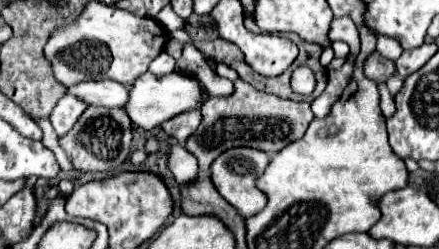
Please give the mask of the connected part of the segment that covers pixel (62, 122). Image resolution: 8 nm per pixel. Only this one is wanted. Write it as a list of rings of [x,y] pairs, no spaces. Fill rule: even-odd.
[[[64,95],[56,103],[56,107],[52,109],[52,113],[50,113],[50,123],[56,129],[56,133],[58,135],[64,135],[76,123],[76,119],[80,117],[80,113],[84,109],[86,109],[86,103],[84,101],[76,99],[72,95]]]

